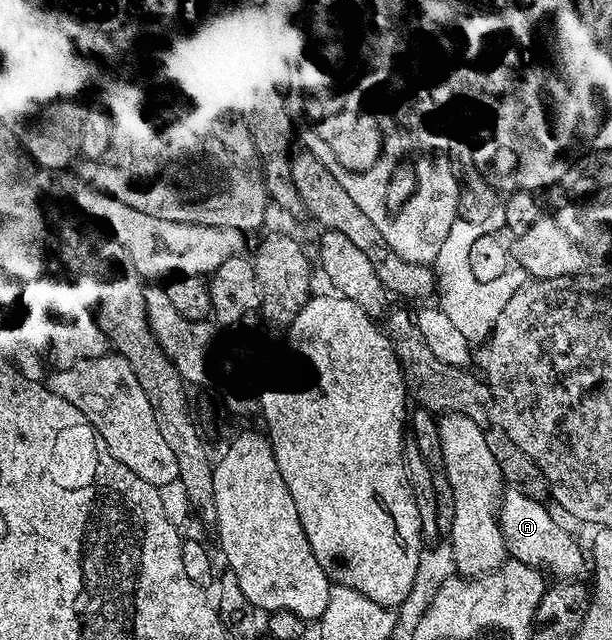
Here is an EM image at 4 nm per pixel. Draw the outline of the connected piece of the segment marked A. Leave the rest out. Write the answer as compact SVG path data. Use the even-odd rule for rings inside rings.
M507 487L502 493L502 503L498 505L498 525L504 534L506 551L509 559L518 560L522 564L527 564L529 568L537 568L543 574L549 574L554 578L561 578L570 582L582 571L587 571L588 556L582 552L571 535L566 531L561 531L559 527L551 521L545 503L540 500L528 498L520 490Z

